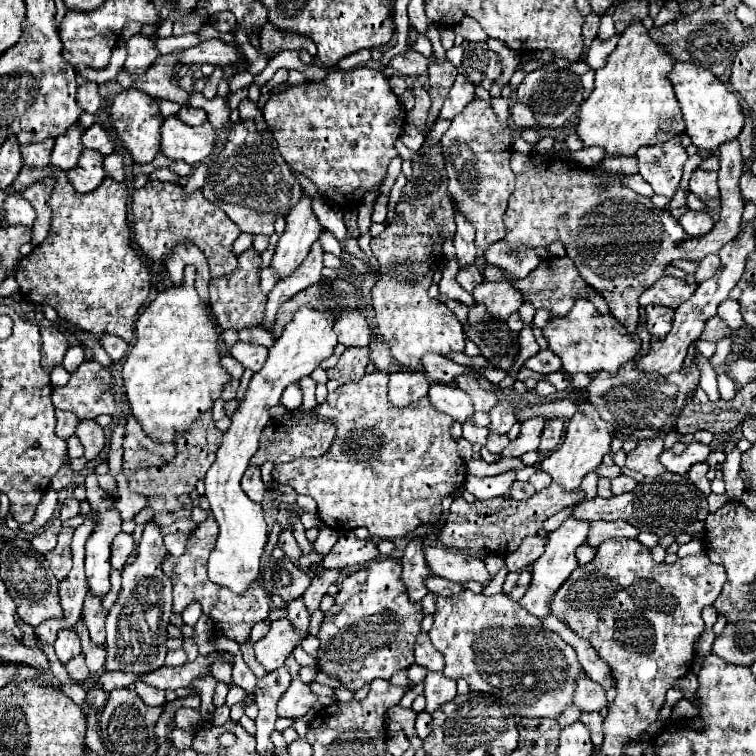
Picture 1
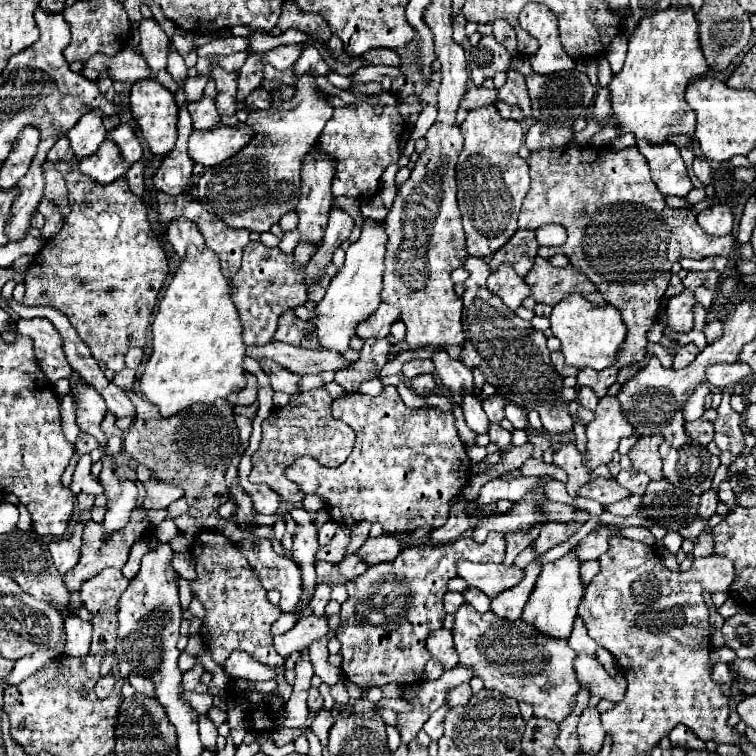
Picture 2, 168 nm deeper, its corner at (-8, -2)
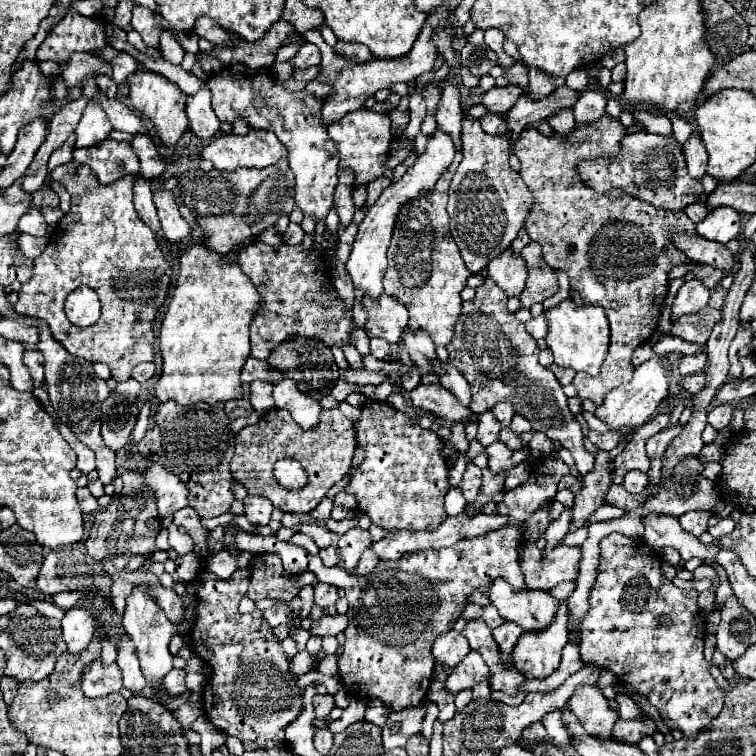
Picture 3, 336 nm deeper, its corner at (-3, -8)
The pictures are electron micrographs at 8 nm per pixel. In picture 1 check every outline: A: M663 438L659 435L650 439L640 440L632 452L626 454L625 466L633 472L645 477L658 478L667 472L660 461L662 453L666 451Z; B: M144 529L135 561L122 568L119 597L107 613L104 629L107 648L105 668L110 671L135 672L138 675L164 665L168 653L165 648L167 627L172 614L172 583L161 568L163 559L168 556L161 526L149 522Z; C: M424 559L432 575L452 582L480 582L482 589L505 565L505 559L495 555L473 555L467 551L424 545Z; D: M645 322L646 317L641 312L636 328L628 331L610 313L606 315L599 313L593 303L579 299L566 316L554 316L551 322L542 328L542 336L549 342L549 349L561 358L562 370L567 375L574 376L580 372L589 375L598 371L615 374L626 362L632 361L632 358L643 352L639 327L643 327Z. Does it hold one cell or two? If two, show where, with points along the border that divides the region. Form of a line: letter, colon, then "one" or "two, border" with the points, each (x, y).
A: one
B: one
C: two, border (484, 556), (483, 562), (489, 577), (481, 583)
D: one

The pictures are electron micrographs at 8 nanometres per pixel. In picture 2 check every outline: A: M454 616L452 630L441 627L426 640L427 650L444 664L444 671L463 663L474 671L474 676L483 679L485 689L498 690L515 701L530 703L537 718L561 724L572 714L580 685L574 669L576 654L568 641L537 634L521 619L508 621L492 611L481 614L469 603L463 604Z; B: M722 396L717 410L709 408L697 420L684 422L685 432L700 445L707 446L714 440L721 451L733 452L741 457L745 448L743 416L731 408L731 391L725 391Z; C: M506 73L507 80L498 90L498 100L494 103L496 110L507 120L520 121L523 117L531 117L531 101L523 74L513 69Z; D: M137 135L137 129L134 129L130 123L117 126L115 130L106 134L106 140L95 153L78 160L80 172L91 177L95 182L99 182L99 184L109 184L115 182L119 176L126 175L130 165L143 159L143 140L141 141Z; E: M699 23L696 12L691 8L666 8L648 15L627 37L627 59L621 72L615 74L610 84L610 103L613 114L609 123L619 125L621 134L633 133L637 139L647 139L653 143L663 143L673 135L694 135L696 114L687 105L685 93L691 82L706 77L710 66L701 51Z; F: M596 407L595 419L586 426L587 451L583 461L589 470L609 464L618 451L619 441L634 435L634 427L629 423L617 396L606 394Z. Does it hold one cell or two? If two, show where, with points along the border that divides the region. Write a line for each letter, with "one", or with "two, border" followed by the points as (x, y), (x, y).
A: two, border (452, 630), (453, 645), (459, 662)
B: two, border (716, 410), (716, 417), (712, 424), (713, 439)
C: two, border (498, 100), (501, 99), (507, 103), (514, 104), (520, 110), (522, 117)
D: two, border (106, 139), (112, 140), (118, 146), (122, 157), (130, 164)
E: one
F: one

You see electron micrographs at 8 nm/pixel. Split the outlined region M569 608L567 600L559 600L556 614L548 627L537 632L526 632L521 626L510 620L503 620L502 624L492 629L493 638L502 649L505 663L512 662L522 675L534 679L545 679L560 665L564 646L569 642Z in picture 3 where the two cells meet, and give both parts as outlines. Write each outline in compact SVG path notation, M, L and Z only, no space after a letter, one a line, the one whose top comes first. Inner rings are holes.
M559 600L556 614L548 627L537 632L524 631L518 637L517 644L514 645L511 653L511 662L513 666L518 668L522 675L534 679L545 679L546 676L552 674L560 665L561 656L564 646L569 642L569 608L567 600Z
M503 620L502 624L492 629L493 638L498 647L502 649L505 663L511 662L511 653L514 645L517 644L518 637L524 633L524 629L510 620Z

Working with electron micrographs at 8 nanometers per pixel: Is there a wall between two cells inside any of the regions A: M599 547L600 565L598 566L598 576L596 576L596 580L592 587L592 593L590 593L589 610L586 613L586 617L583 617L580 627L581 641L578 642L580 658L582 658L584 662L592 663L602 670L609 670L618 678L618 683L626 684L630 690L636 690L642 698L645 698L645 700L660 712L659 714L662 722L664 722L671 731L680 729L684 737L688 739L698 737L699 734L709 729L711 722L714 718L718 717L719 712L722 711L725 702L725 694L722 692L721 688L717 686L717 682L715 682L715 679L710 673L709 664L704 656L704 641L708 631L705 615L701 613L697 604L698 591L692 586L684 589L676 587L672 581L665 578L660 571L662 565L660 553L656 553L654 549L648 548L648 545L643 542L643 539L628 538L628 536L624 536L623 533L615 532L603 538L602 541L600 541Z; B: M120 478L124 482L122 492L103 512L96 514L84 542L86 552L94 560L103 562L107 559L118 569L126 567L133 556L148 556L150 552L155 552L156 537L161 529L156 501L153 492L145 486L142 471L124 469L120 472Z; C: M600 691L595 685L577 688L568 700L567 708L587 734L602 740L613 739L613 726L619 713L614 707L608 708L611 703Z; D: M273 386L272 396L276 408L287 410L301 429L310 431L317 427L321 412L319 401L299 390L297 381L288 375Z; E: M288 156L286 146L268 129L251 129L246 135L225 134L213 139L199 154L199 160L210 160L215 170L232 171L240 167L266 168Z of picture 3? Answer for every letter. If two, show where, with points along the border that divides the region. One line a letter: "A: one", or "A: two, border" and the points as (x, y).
A: one
B: one
C: one
D: one
E: one

